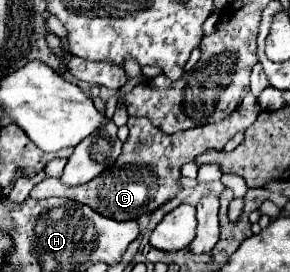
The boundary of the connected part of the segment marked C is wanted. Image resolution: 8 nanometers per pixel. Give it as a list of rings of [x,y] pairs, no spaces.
[[[248,92],[242,98],[242,102],[238,104],[238,108],[224,120],[204,124],[204,126],[198,126],[198,128],[192,128],[186,132],[178,132],[174,136],[164,134],[162,130],[152,126],[152,122],[148,122],[146,118],[132,116],[132,118],[128,118],[130,136],[128,136],[126,144],[122,146],[120,156],[102,174],[98,174],[94,180],[86,182],[84,186],[76,186],[76,188],[64,186],[58,178],[46,178],[44,182],[40,182],[32,188],[30,196],[32,198],[64,196],[64,198],[88,204],[98,214],[118,220],[118,222],[138,220],[144,212],[154,212],[160,206],[164,206],[166,202],[170,202],[172,198],[176,198],[176,194],[180,192],[180,186],[178,186],[180,168],[184,164],[194,162],[194,158],[204,154],[206,150],[222,150],[224,144],[236,132],[242,132],[248,126],[252,126],[260,112],[262,112],[262,108],[260,108],[256,96]]]

